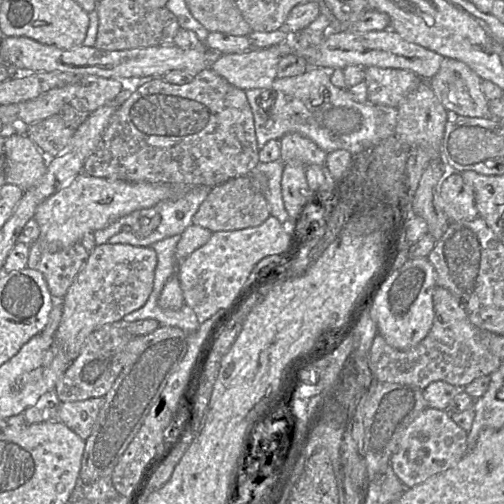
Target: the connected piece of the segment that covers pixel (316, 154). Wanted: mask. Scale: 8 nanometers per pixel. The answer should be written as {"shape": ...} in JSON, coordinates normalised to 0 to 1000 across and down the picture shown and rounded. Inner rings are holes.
{"shape":[[[571,264],[554,282],[556,319],[563,325],[575,319],[591,319],[605,329],[645,327],[651,304],[605,270],[593,264]]]}

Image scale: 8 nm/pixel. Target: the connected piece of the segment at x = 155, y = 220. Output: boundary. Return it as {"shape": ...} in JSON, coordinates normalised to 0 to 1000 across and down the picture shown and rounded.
{"shape":[[[391,369],[379,371],[363,391],[351,397],[323,397],[298,413],[268,417],[248,427],[212,450],[185,460],[190,486],[210,484],[214,476],[236,462],[244,448],[258,448],[264,462],[276,462],[282,476],[276,478],[280,490],[300,490],[306,482],[327,472],[357,466],[377,446],[383,446],[381,435],[397,407],[409,395],[423,371]]]}

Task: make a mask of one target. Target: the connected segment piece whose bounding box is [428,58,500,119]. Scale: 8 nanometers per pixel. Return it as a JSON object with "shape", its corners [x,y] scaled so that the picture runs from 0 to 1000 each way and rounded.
{"shape":[[[879,115],[869,143],[849,159],[887,220],[913,230],[992,236],[974,228],[952,167],[956,157],[923,125]]]}

